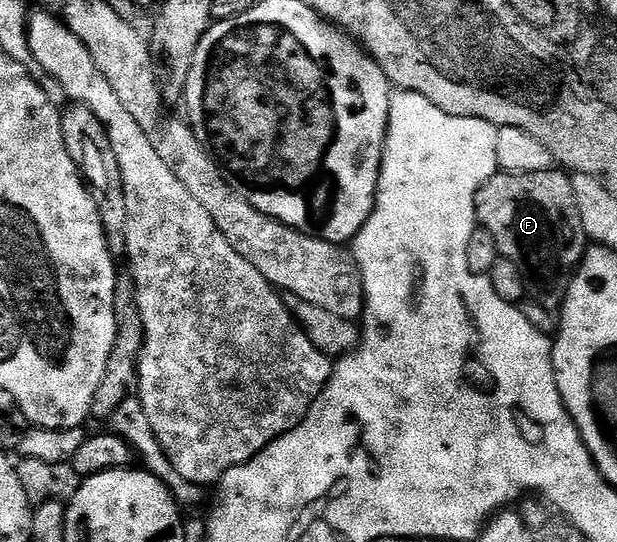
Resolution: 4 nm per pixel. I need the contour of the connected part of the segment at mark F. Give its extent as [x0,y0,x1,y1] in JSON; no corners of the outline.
[475,167,589,311]

